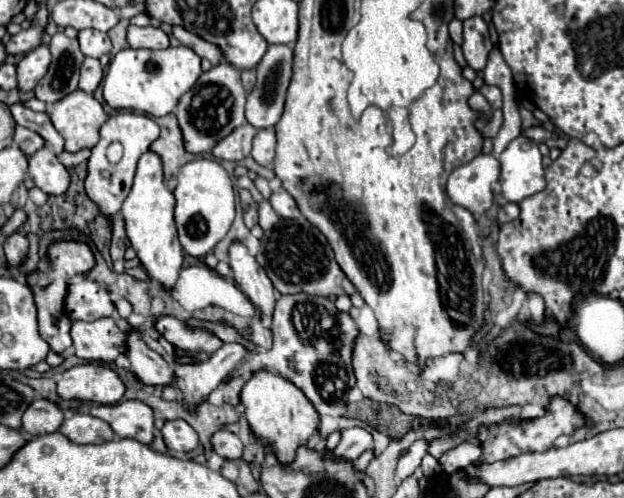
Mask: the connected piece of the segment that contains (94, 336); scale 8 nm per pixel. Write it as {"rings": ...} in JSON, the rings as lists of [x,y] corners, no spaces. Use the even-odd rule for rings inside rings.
{"rings":[[[103,317],[97,321],[73,321],[71,325],[71,339],[73,339],[73,349],[75,355],[85,359],[85,361],[103,361],[103,363],[113,363],[117,355],[125,351],[125,331],[131,331],[131,325],[125,319],[111,319]]]}

